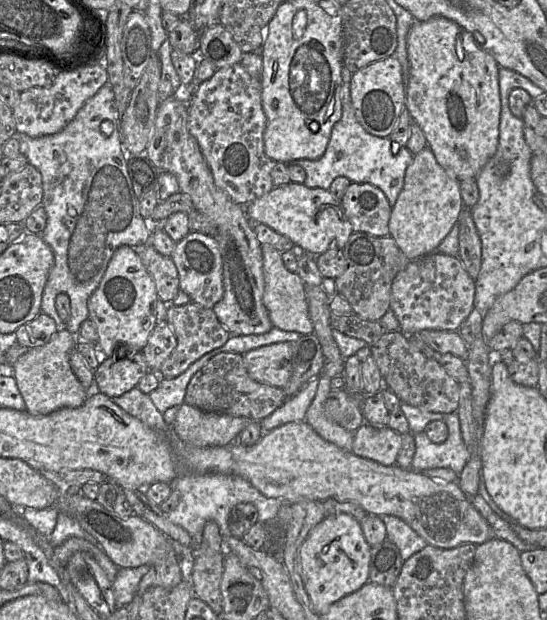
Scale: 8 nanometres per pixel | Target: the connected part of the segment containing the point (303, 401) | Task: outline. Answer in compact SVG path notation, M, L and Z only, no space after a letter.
M319 377L310 380L296 395L287 398L282 406L261 420L259 423L263 432L271 431L287 423L304 421L307 410L316 395L318 384Z

